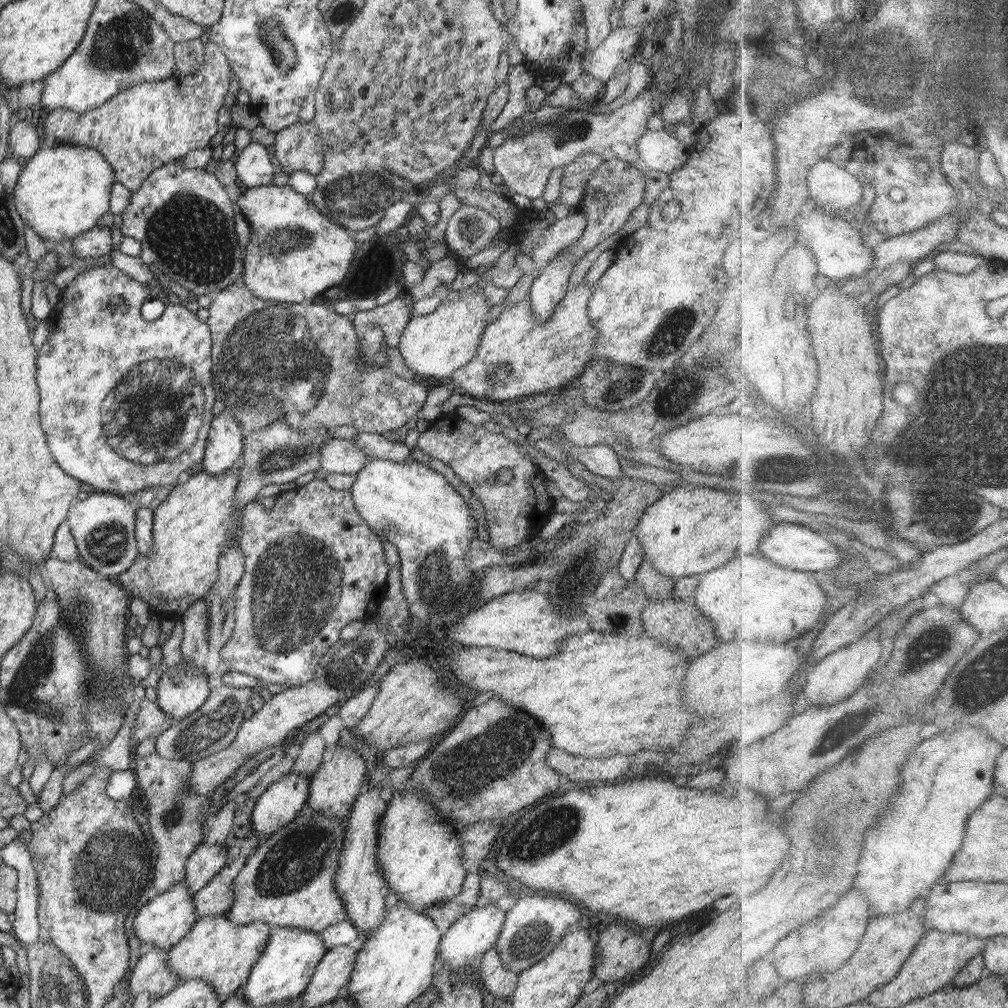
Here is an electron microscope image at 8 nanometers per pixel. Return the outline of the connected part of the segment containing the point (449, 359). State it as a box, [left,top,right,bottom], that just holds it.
[397,289,493,378]

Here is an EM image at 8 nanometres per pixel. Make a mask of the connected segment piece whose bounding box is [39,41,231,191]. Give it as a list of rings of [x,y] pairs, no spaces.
[[[208,41],[205,44],[202,68],[194,74],[174,74],[170,78],[134,84],[88,112],[78,114],[72,110],[58,108],[39,117],[44,123],[44,133],[53,140],[54,146],[78,145],[100,151],[114,170],[115,182],[120,182],[128,190],[134,191],[159,167],[177,161],[192,150],[204,150],[211,146],[210,139],[219,131],[219,110],[225,106],[225,98],[230,90],[230,70],[230,63],[220,46]]]

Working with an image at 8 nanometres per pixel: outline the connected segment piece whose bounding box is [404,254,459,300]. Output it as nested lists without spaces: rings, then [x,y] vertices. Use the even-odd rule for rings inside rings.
[[[443,254],[432,259],[432,264],[425,270],[422,280],[405,290],[413,299],[430,296],[438,291],[448,291],[458,274],[458,257],[444,256]]]

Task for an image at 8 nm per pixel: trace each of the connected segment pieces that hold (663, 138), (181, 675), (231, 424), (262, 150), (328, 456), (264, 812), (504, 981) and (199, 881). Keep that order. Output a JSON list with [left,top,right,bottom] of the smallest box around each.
[[636,129,689,175],[156,659,213,722],[203,410,244,475],[234,142,276,188],[320,438,368,475],[251,771,311,837],[480,946,518,1000],[183,842,228,894]]

